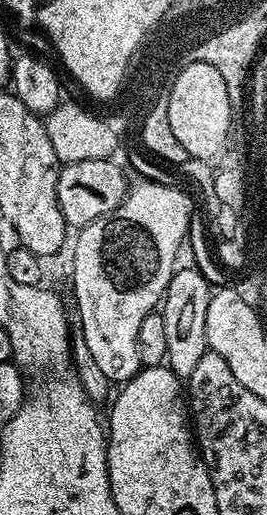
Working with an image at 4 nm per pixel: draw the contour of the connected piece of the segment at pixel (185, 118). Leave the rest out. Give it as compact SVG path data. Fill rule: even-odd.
M190 63L190 67L183 69L178 75L178 79L174 79L174 87L170 91L170 128L192 159L201 162L205 155L215 149L220 149L220 140L222 140L224 132L230 131L234 127L232 116L234 116L234 110L226 91L226 79L222 79L218 67L211 66L210 63Z

